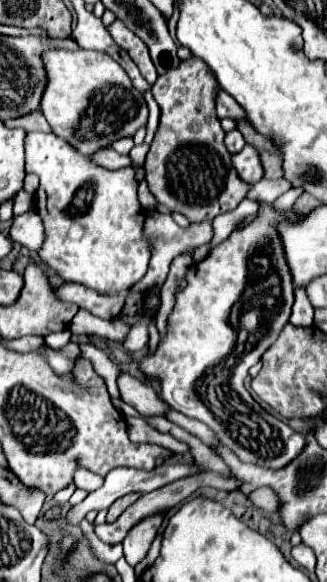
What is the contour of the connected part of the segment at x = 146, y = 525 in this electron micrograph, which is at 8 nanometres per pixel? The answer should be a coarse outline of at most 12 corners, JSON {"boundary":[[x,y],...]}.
{"boundary":[[163,514],[141,520],[123,540],[131,566],[145,558]]}

